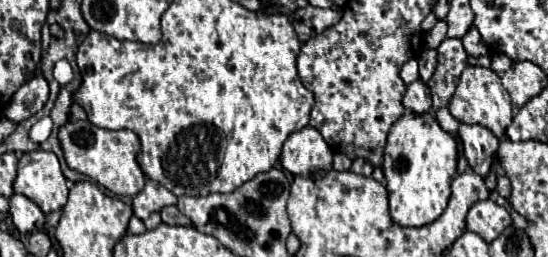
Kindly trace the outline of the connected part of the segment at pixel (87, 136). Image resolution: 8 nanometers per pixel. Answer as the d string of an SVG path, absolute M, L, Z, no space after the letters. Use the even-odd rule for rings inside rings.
M78 120L78 122L68 122L66 126L62 126L58 132L58 138L62 142L66 164L72 170L78 170L90 176L106 190L118 196L136 196L144 188L146 176L136 160L136 154L140 152L140 140L134 132L130 130L112 132L112 130L96 128L90 122Z

